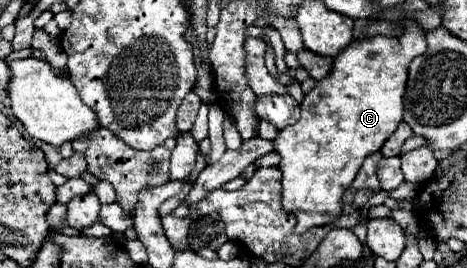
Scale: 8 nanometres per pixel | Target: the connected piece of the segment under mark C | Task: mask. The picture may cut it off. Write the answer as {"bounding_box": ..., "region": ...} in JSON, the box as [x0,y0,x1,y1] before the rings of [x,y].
{"bounding_box":[273,21,425,233],"region":[[[413,21],[407,23],[401,37],[375,35],[353,41],[335,57],[331,73],[305,95],[301,119],[295,125],[281,129],[273,141],[275,153],[281,155],[281,205],[297,219],[293,233],[331,225],[341,217],[341,197],[353,183],[365,157],[377,153],[403,121],[407,69],[409,63],[425,51],[425,35]]]}

